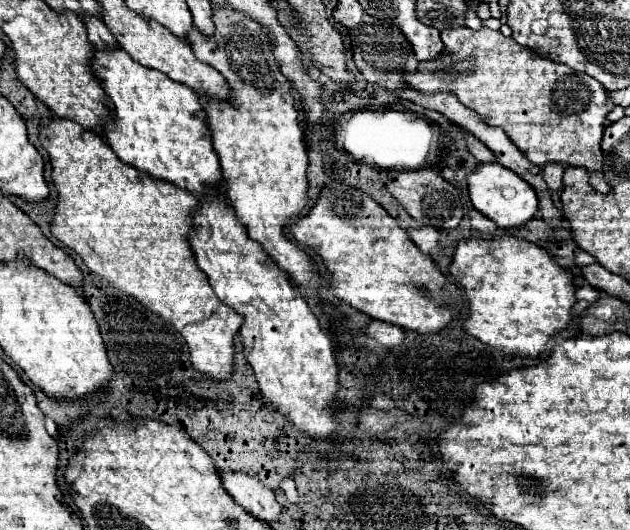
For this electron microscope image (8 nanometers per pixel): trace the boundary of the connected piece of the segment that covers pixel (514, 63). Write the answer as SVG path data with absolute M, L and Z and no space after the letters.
M466 26L462 28L456 28L456 30L446 29L442 32L442 42L444 42L444 56L440 60L430 60L430 62L420 62L418 66L418 72L416 74L408 74L406 76L406 82L412 86L412 88L418 88L420 92L454 92L458 96L458 100L472 108L474 112L480 114L480 118L490 124L490 126L500 126L508 136L510 140L518 146L518 150L522 150L528 160L536 166L544 166L548 162L560 162L564 166L584 166L588 172L590 172L590 184L594 190L602 192L602 194L608 194L610 192L610 184L606 182L606 178L602 176L602 164L604 164L604 156L602 156L602 148L600 148L600 142L602 142L602 136L604 136L604 128L606 128L606 120L608 120L608 92L602 88L602 84L598 84L598 80L594 80L592 76L586 76L582 72L574 72L570 66L564 66L564 64L554 64L554 60L546 60L544 56L538 56L536 52L532 52L530 48L522 48L512 36L506 38L502 32L496 32L496 30L490 30L490 28L480 28L480 30L470 30Z

